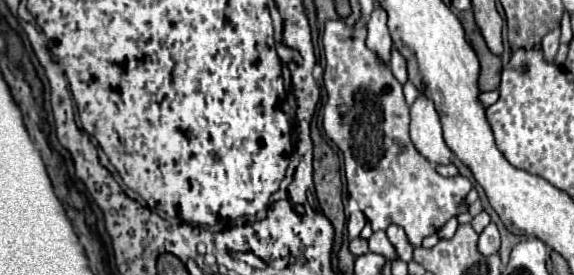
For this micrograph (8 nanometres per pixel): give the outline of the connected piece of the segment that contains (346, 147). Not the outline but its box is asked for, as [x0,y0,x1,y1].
[322,19,472,247]

